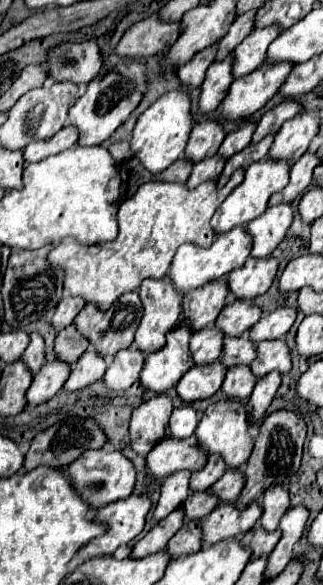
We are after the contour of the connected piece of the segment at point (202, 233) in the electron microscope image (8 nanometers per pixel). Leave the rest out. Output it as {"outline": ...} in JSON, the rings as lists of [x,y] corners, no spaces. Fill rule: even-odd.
{"outline":[[[215,179],[195,189],[189,189],[185,183],[151,181],[141,185],[137,193],[119,207],[117,239],[89,247],[67,237],[49,253],[49,263],[65,269],[65,291],[69,295],[83,297],[87,303],[99,305],[99,309],[109,309],[125,291],[137,289],[143,279],[161,279],[179,245],[189,241],[199,247],[209,247],[215,237],[209,219],[217,207],[219,197]]]}

